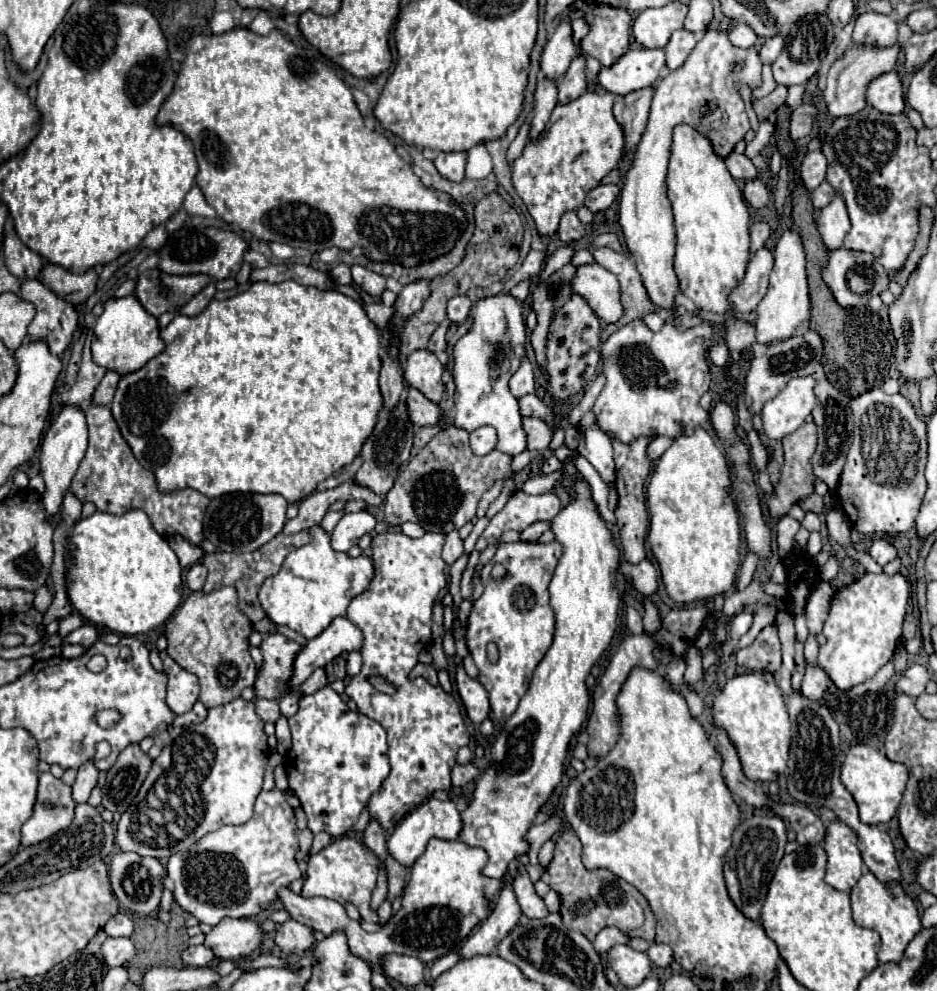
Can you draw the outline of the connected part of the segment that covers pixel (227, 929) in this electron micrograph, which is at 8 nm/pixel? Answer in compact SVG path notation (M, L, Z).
M225 919L205 935L205 945L215 951L219 959L243 959L251 957L263 943L265 931L255 919Z

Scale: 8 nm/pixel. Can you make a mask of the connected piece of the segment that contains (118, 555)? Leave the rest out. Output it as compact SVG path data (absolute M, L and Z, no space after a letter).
M95 511L69 531L73 563L65 571L67 597L87 621L121 635L147 633L165 623L183 595L181 567L169 543L155 533L143 511L111 515Z

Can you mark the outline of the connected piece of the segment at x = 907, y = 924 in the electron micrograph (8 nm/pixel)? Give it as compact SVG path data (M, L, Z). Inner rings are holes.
M869 871L859 879L859 883L851 891L851 909L853 909L853 921L859 927L873 929L881 935L881 947L877 953L879 963L899 963L903 959L909 941L921 931L917 907L907 897L903 887L889 885L889 889L885 889L885 885L881 885L881 881L877 881Z

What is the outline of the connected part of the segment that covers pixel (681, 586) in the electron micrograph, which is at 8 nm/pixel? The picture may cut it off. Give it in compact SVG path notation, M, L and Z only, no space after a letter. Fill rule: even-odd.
M697 427L693 435L673 437L671 447L661 455L653 467L649 485L647 485L647 511L649 511L649 531L645 541L649 543L659 569L665 591L677 603L693 603L711 599L713 595L725 593L733 587L735 573L739 567L739 543L741 527L735 503L729 497L729 469L727 461L717 447L715 439L703 429Z

